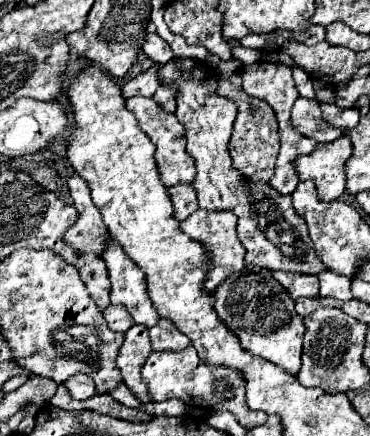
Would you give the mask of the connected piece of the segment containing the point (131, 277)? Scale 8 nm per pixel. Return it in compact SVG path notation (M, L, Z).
M111 236L105 242L103 260L109 262L111 304L125 304L135 324L143 324L147 328L155 326L161 316L145 292L145 274L125 256L121 244L117 244Z

